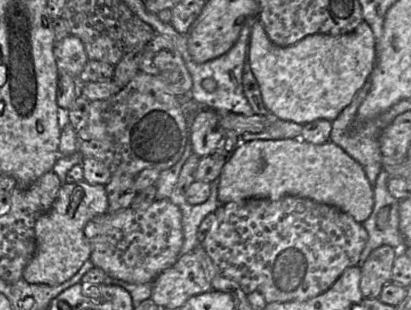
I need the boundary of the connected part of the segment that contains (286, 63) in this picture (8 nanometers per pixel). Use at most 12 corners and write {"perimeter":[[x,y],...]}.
{"perimeter":[[251,26],[248,60],[263,104],[302,125],[331,122],[370,77],[376,40],[293,45]]}

